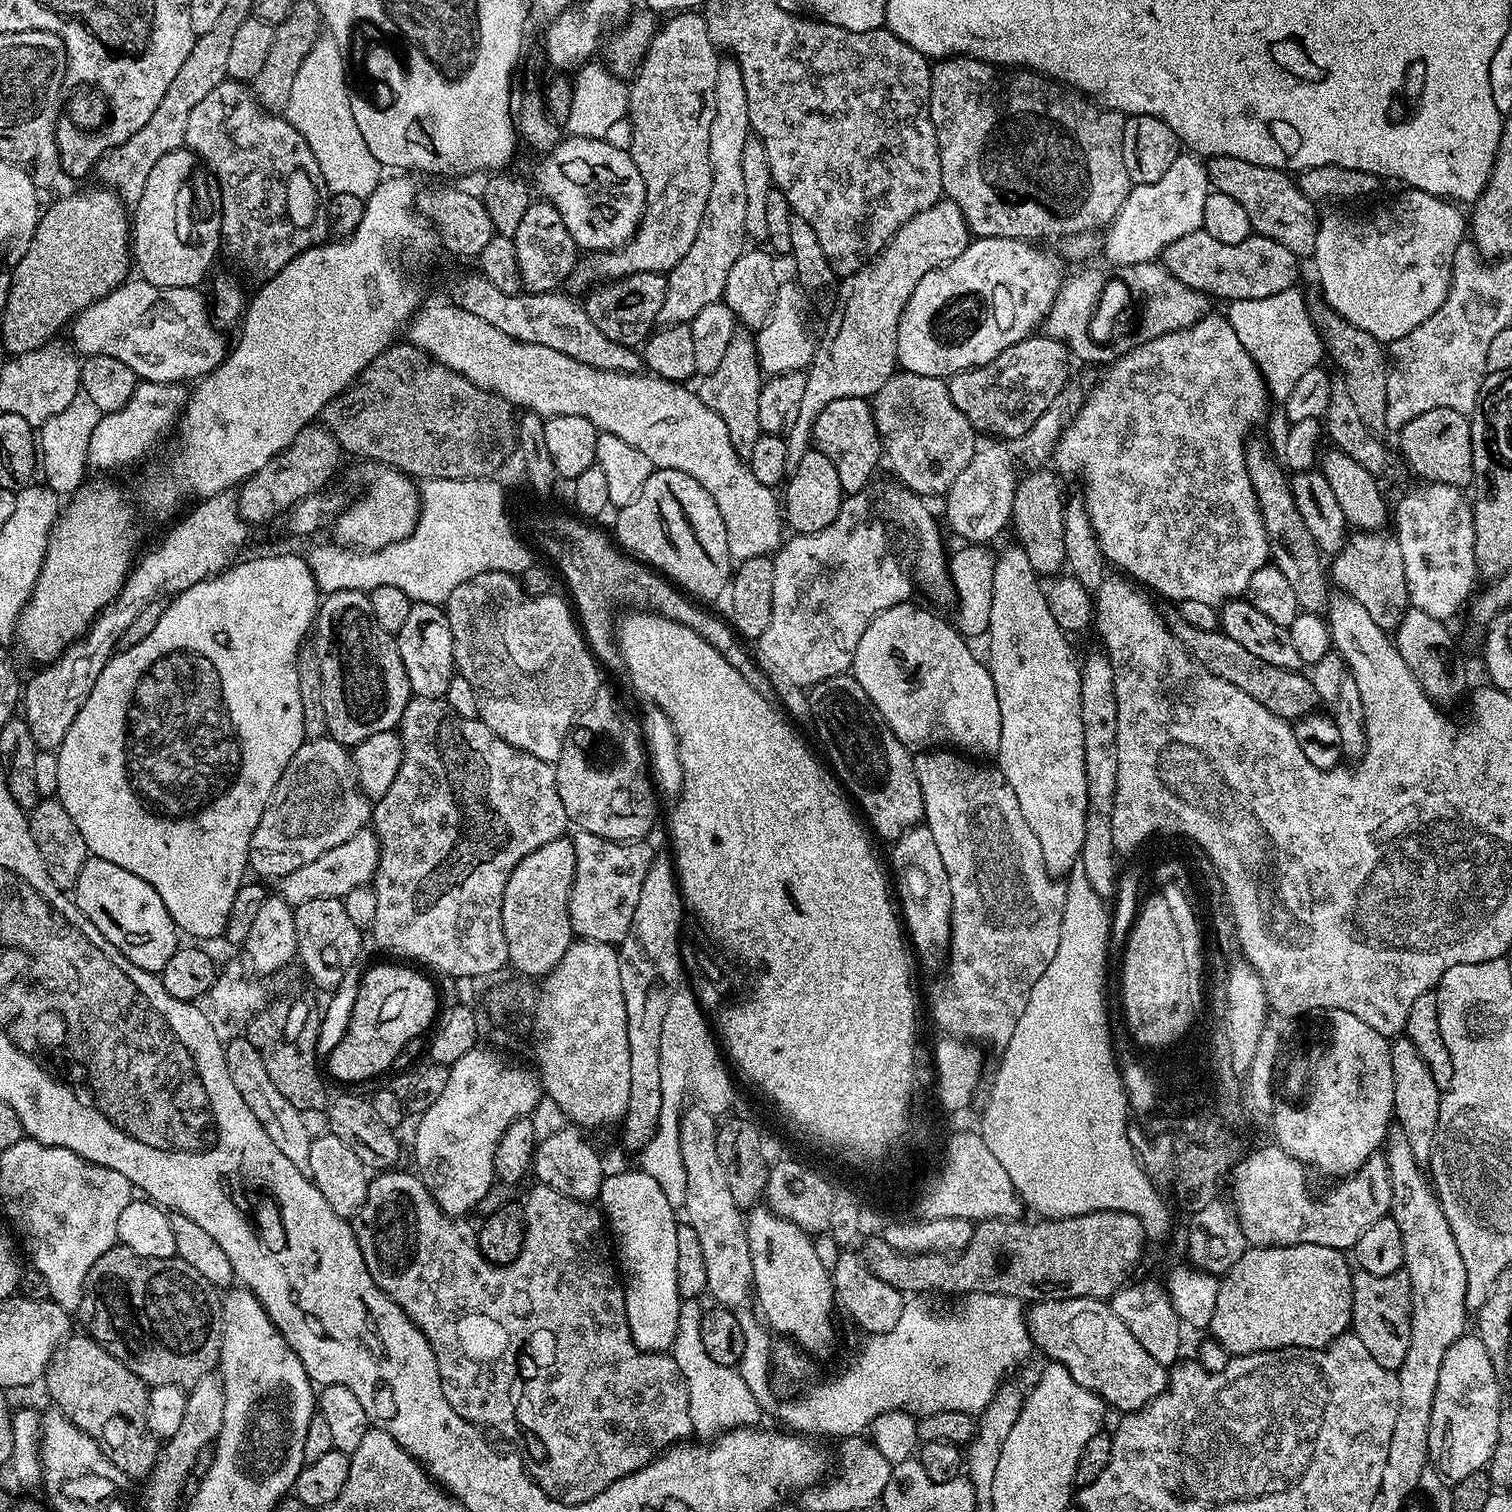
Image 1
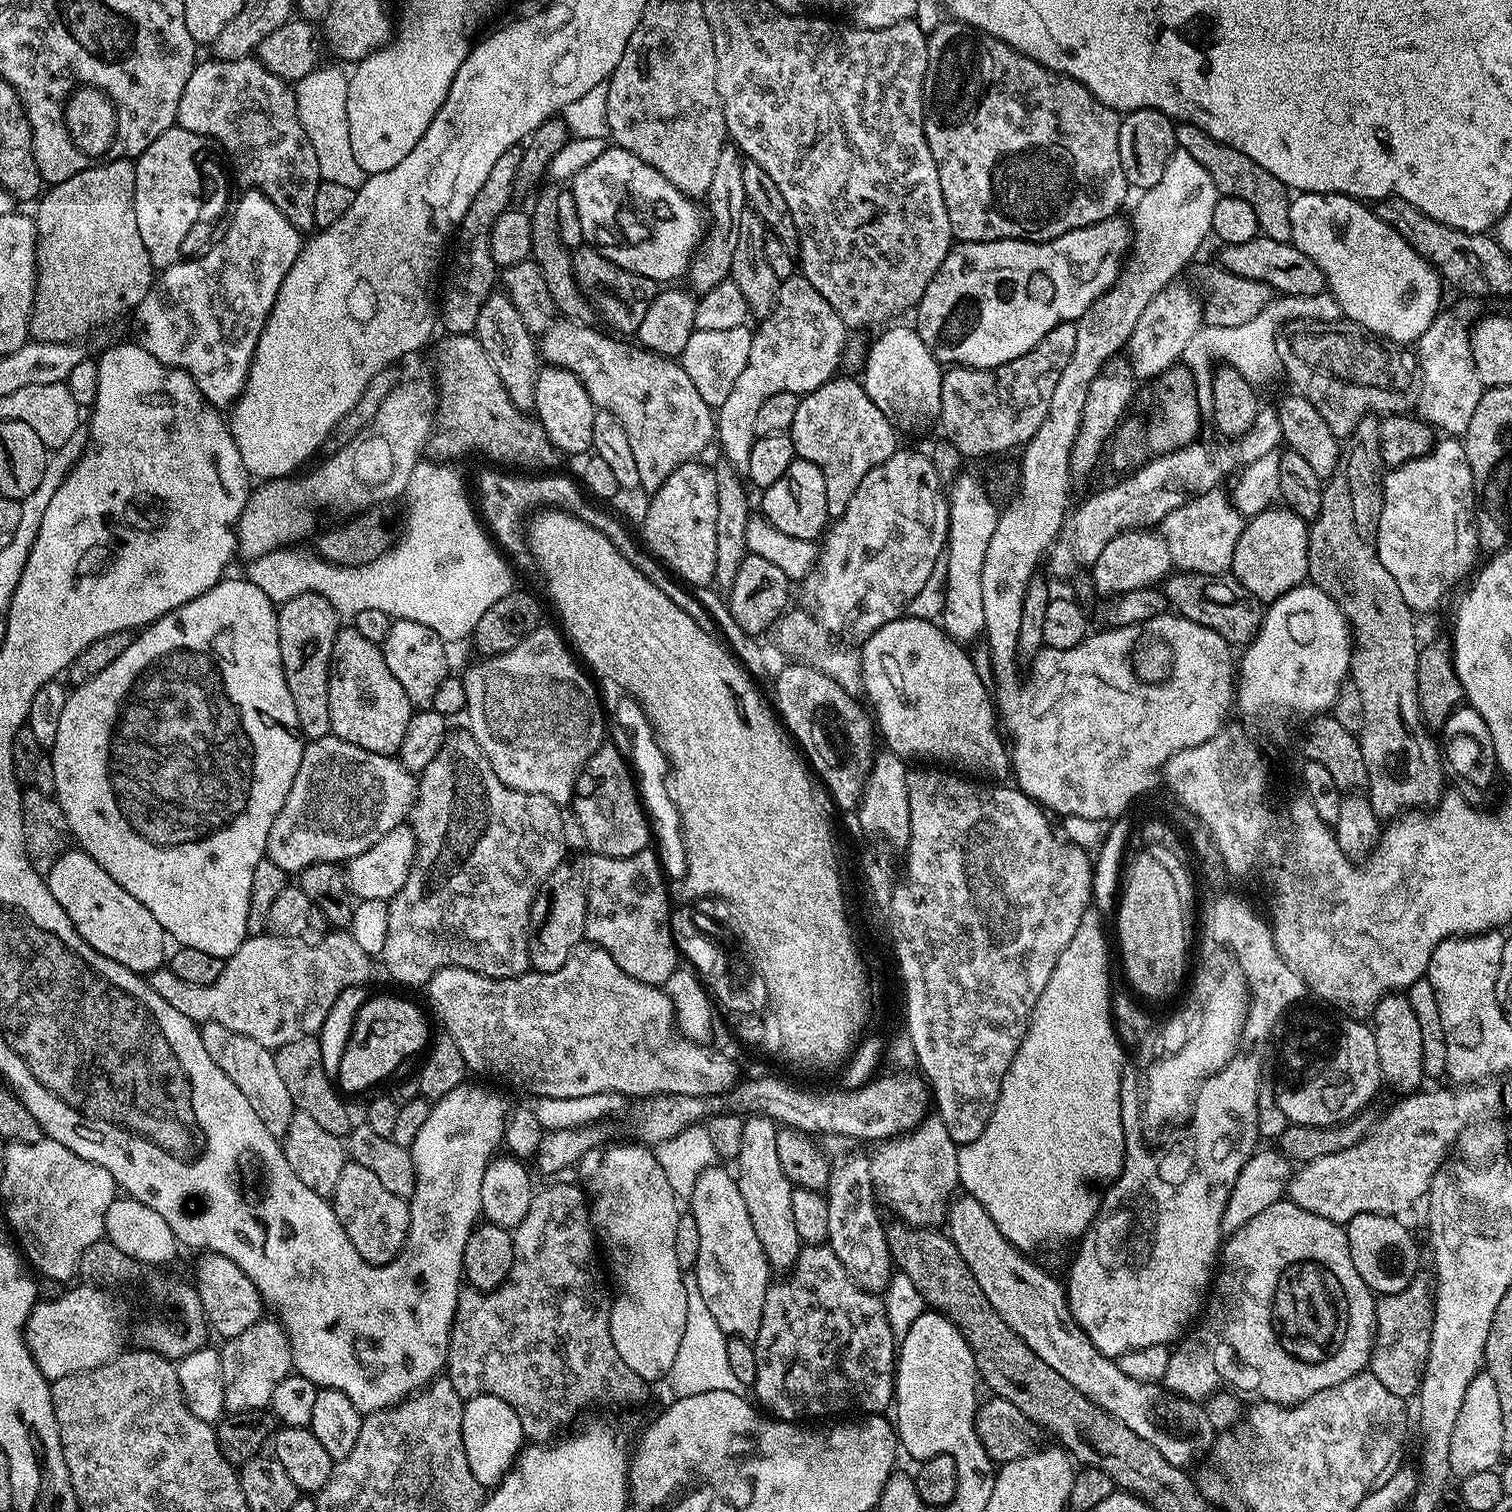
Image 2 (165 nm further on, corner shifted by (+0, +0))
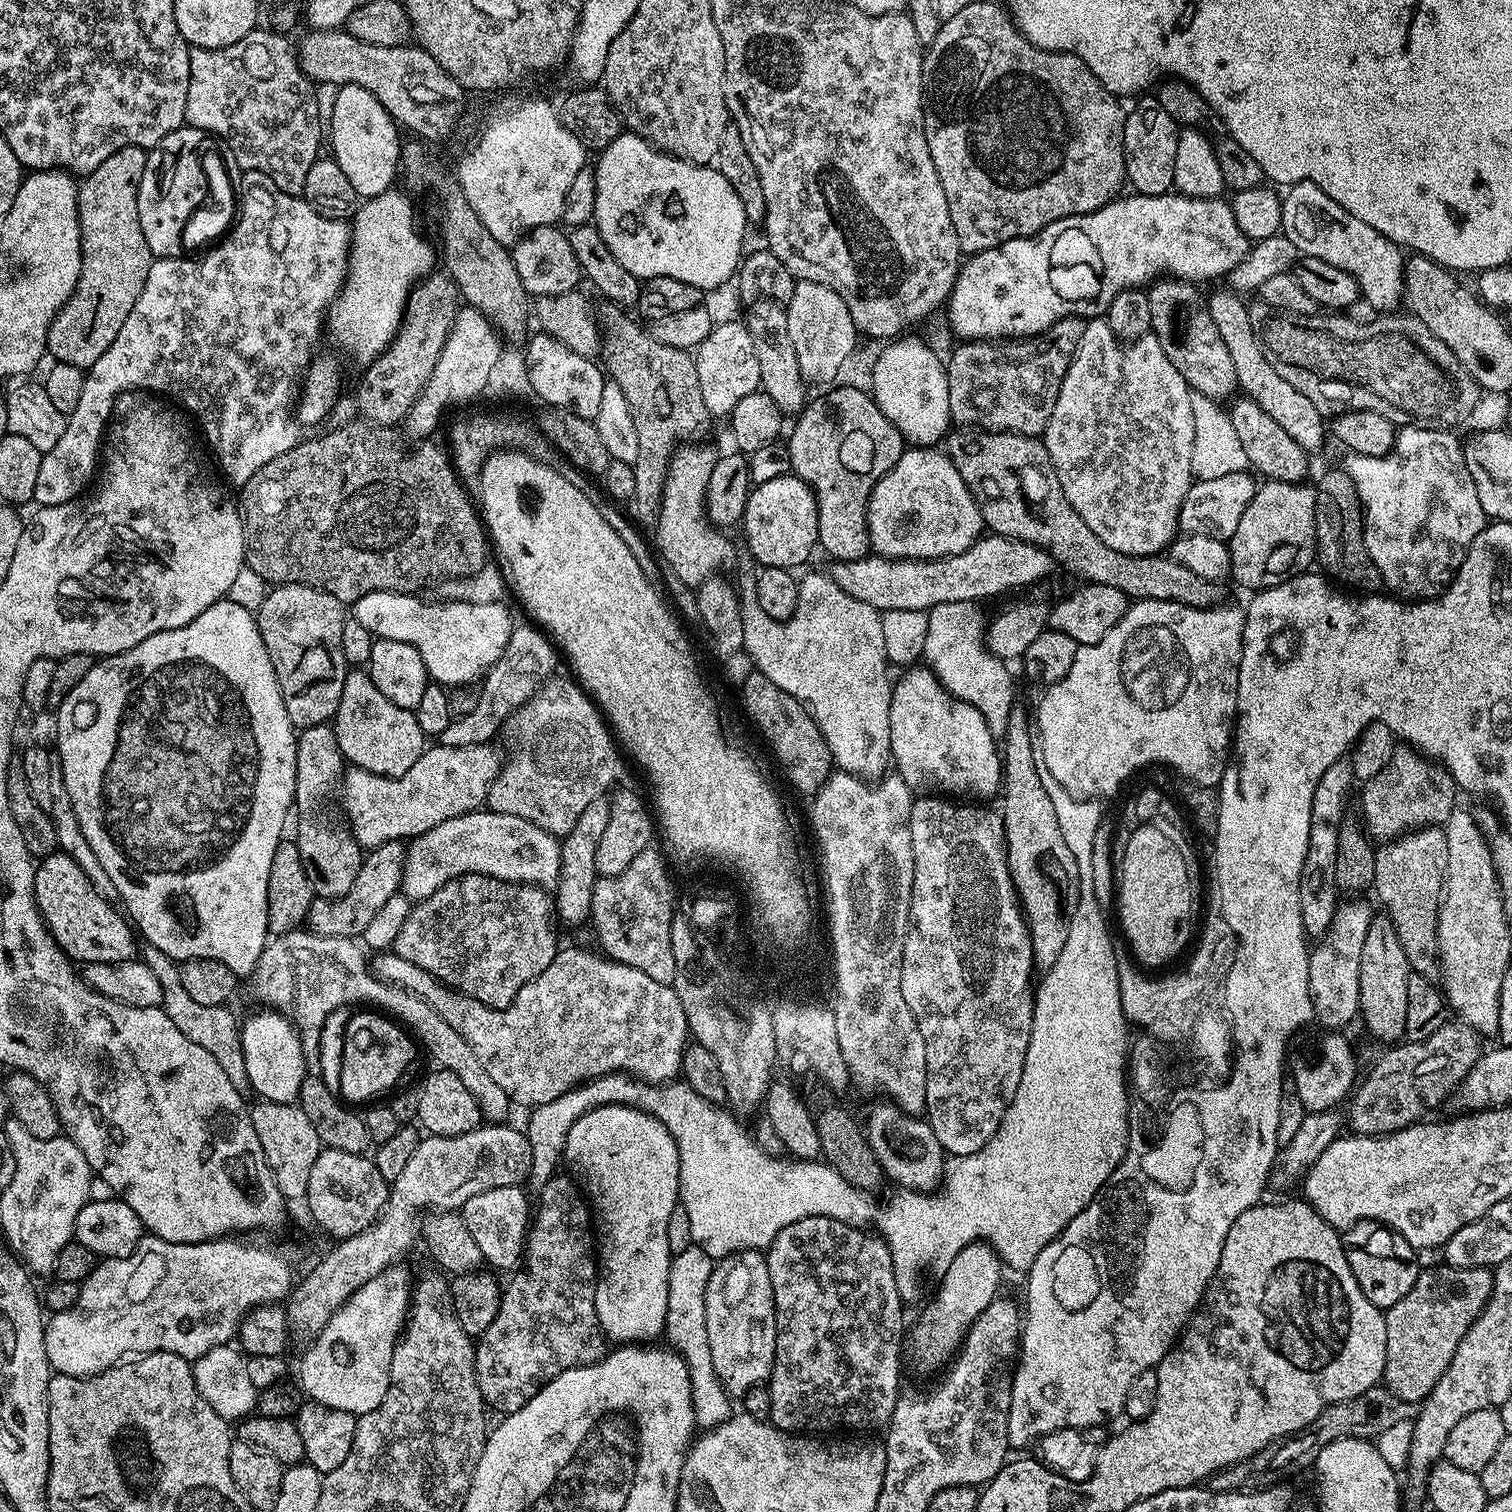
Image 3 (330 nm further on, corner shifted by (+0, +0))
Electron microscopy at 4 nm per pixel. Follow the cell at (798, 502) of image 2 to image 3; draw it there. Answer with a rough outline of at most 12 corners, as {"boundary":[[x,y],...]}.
{"boundary":[[794,474],[755,485],[742,527],[757,565],[818,548],[818,502]]}

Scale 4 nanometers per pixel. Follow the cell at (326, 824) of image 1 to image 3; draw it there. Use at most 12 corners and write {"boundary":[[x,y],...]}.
{"boundary":[[495,743],[425,747],[401,776],[349,767],[338,789],[361,849],[477,811]]}

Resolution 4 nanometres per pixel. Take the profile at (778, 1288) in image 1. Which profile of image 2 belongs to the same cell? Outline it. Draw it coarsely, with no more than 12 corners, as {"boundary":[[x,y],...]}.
{"boundary":[[778,1124],[742,1126],[734,1168],[769,1269],[787,1270],[802,1243],[794,1185],[778,1162]]}

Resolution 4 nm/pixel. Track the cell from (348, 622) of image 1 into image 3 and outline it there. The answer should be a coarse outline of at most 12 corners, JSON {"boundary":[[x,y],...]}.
{"boundary":[[349,671],[334,717],[351,767],[401,776],[424,753],[411,708]]}

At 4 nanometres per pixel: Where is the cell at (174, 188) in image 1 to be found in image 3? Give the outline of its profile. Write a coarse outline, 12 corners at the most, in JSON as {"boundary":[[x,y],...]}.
{"boundary":[[198,128],[148,152],[138,222],[153,257],[181,255],[204,193]]}

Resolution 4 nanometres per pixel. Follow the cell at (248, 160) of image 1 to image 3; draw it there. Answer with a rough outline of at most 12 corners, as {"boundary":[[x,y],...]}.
{"boundary":[[263,26],[189,51],[184,118],[300,196],[317,85]]}

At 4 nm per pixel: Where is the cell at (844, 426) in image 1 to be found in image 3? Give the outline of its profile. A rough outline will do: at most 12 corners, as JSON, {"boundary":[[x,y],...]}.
{"boundary":[[872,396],[809,399],[786,436],[818,544],[869,555],[868,499],[906,439]]}

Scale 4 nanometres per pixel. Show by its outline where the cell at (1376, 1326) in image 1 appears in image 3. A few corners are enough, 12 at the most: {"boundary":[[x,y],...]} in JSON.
{"boundary":[[1425,1267],[1384,1312],[1383,1383],[1422,1402],[1492,1297],[1491,1268]]}

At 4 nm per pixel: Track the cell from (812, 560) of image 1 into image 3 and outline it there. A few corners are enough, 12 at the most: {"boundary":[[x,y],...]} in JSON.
{"boundary":[[905,447],[868,499],[893,560],[962,554],[984,531],[947,451]]}

